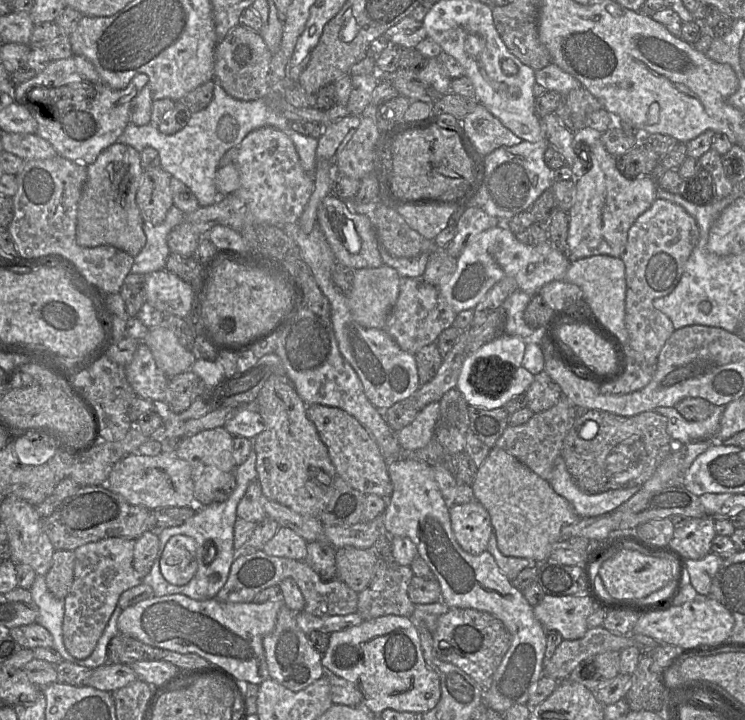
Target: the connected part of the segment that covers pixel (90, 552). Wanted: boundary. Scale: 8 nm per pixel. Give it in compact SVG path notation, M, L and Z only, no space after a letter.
M111 537L84 544L74 550L74 579L64 599L62 623L65 648L74 658L83 660L93 653L120 595L142 582L132 565L135 540Z

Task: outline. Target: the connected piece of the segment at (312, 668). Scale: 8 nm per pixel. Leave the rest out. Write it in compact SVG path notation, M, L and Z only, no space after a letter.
M285 605L280 608L273 631L263 638L263 648L270 678L287 689L298 692L323 677L325 668L321 664L322 654L297 626L295 614Z

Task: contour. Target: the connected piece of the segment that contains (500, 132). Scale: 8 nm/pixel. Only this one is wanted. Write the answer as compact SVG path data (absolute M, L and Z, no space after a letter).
M479 102L459 121L459 126L466 132L476 152L482 156L499 147L515 146L522 141Z

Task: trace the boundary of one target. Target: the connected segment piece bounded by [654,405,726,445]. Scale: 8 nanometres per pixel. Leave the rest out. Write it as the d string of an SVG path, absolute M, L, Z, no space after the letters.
M713 405L713 412L703 421L688 421L674 407L657 407L654 411L667 418L667 432L676 445L703 440L714 441L725 406Z

